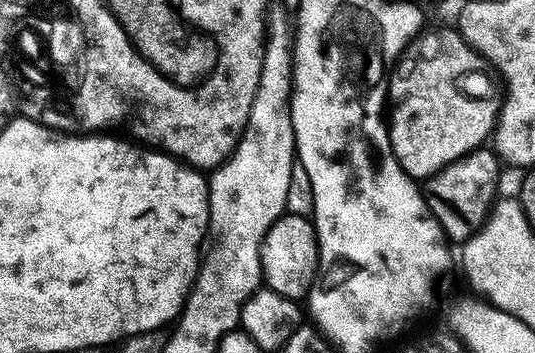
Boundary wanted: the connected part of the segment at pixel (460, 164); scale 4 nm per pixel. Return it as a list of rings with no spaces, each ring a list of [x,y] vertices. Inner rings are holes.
[[[480,148],[469,151],[464,158],[453,160],[426,179],[427,206],[452,243],[467,242],[487,221],[497,198],[495,189],[499,186],[499,166],[501,162],[494,149]]]

